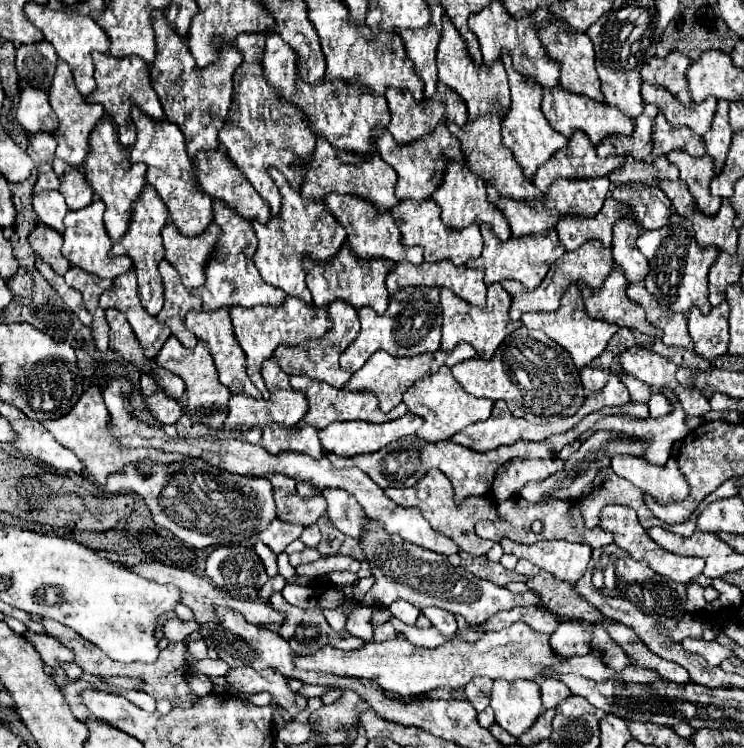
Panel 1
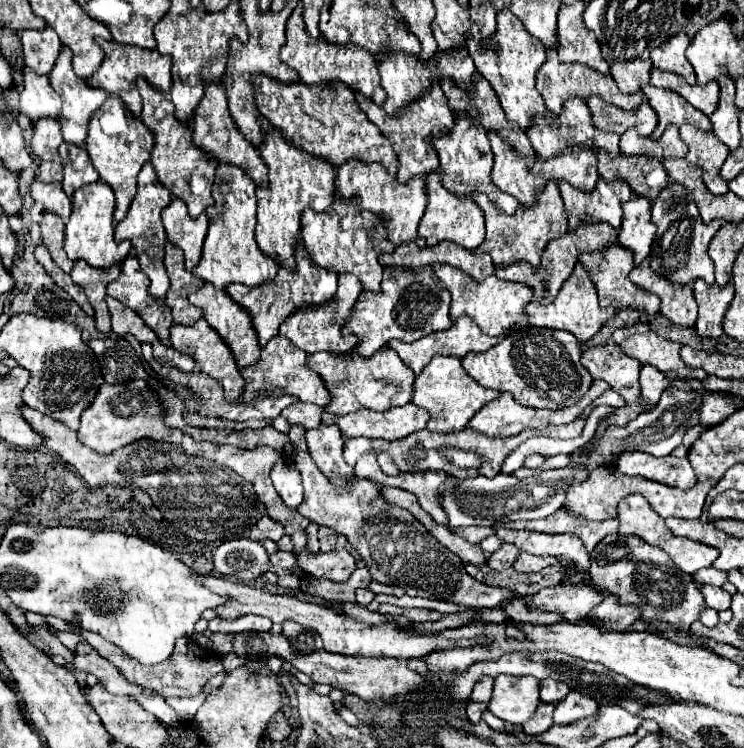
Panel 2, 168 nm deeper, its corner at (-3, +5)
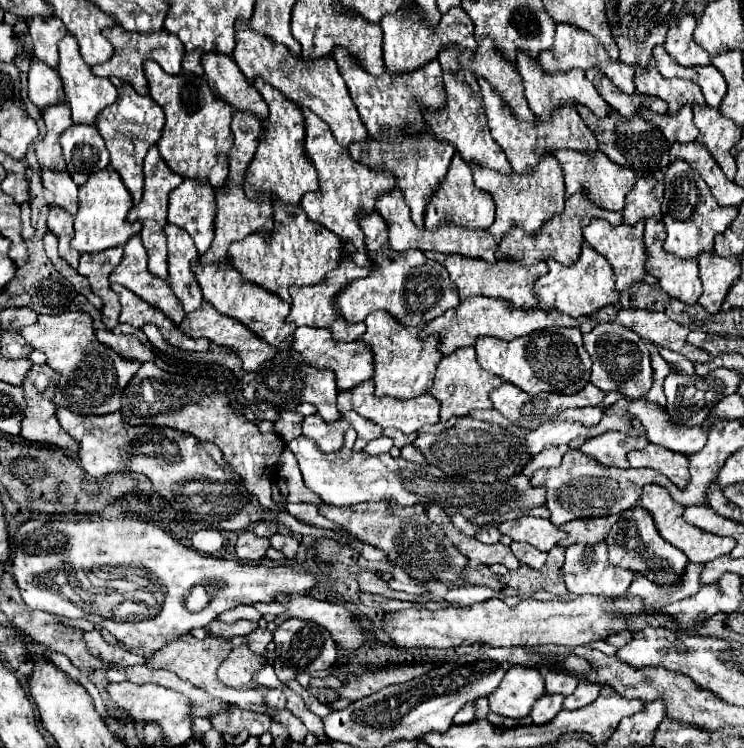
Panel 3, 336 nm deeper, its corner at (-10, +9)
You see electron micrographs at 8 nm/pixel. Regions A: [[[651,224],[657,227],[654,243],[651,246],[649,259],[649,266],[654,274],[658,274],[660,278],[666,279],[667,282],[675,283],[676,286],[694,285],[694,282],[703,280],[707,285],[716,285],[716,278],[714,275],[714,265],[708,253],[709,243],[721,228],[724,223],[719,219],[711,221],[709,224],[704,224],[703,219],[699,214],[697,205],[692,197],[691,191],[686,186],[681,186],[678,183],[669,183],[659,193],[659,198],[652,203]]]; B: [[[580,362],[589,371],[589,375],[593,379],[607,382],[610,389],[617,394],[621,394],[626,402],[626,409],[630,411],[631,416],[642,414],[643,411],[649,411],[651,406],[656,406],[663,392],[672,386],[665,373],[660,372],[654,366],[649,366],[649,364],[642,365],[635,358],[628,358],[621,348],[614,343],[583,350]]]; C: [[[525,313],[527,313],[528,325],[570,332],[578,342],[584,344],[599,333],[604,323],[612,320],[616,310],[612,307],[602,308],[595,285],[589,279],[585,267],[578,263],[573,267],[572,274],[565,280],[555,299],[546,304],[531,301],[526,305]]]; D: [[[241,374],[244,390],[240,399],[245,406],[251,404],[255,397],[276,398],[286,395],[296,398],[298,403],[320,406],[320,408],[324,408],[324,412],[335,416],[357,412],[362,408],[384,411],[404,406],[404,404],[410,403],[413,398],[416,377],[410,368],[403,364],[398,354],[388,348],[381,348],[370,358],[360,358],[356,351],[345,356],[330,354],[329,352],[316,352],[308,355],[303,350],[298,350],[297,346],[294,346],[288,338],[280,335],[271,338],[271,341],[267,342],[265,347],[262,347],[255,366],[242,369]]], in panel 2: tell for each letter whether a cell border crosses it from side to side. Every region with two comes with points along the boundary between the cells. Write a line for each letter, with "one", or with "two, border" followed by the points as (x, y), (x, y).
A: one
B: two, border (642, 365), (639, 371), (639, 384), (641, 394), (645, 399), (646, 410)
C: one
D: two, border (308, 355), (305, 358), (305, 364), (318, 376), (329, 394), (329, 401), (324, 408)

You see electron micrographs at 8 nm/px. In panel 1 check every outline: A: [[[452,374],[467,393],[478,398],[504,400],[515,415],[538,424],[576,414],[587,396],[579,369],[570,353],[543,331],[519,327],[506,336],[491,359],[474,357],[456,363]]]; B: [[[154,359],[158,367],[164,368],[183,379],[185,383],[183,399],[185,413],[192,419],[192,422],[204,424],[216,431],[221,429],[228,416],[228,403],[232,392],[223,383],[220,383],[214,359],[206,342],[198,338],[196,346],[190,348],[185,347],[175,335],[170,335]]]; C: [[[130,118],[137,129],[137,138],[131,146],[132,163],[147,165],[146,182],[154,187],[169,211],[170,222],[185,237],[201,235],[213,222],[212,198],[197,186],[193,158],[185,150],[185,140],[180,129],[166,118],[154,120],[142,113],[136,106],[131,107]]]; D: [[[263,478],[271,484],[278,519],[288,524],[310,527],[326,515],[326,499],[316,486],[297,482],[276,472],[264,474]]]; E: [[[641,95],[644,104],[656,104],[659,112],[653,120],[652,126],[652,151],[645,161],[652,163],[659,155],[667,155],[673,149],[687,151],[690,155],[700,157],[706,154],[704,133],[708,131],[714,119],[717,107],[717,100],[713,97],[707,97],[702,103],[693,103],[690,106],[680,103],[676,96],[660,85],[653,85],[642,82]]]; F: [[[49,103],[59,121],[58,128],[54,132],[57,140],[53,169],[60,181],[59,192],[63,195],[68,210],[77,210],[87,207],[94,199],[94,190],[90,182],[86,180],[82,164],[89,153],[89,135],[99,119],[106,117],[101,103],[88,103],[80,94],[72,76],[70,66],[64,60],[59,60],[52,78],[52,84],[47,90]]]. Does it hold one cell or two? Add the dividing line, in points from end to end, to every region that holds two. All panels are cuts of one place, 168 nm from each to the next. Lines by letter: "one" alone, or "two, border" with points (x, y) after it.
A: one
B: one
C: one
D: two, border (297, 482), (295, 491), (301, 498), (314, 497), (320, 494)
E: two, border (659, 112), (672, 125), (688, 126), (698, 135), (702, 136)
F: two, border (55, 158), (57, 157), (80, 168)

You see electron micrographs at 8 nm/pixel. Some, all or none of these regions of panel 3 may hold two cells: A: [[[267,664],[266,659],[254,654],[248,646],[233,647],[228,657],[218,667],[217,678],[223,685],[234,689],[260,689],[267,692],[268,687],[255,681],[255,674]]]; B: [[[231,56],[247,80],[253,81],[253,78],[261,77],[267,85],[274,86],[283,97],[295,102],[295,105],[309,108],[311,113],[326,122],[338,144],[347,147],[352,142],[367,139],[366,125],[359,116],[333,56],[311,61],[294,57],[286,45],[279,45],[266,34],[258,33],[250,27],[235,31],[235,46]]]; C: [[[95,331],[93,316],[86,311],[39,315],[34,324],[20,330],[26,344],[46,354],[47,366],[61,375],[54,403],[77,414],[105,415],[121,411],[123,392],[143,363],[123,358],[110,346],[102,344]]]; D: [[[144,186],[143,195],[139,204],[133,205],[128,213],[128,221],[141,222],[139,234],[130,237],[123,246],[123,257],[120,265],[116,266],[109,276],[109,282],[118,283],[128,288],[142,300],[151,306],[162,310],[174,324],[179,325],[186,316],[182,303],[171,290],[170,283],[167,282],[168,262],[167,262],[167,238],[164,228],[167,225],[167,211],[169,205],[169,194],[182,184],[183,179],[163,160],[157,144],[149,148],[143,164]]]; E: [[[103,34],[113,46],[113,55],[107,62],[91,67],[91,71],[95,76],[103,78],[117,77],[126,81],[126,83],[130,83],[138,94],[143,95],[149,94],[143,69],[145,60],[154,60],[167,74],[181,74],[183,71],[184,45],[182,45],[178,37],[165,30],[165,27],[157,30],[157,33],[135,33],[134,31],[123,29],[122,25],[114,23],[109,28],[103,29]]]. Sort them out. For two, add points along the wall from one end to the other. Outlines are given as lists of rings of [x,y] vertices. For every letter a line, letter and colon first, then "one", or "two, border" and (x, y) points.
A: one
B: one
C: one
D: two, border (139, 234), (138, 237), (147, 253), (147, 268), (152, 273), (166, 279)
E: one

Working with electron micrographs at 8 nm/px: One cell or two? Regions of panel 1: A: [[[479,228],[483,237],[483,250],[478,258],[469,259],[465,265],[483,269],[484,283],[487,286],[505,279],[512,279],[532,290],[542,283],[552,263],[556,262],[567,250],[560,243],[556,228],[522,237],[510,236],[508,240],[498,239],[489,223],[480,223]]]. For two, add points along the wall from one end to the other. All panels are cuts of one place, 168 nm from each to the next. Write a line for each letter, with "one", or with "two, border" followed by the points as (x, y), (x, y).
A: one

